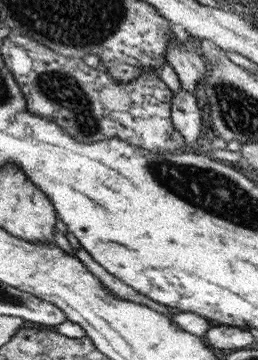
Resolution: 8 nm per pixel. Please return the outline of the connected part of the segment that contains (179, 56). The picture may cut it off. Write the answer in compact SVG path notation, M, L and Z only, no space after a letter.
M171 43L166 59L178 75L181 88L196 97L196 86L208 68L205 60L187 50L182 43Z

